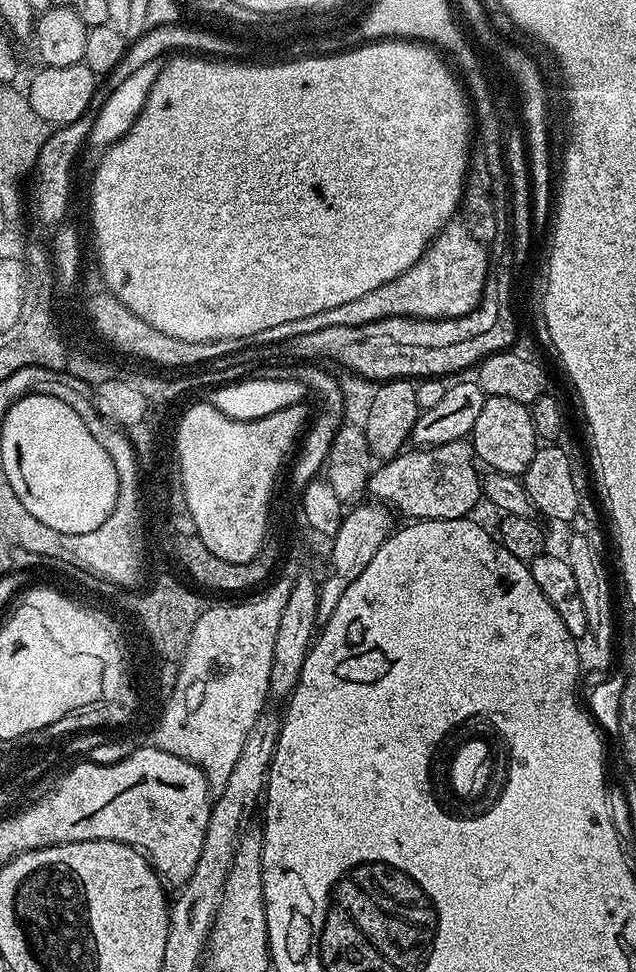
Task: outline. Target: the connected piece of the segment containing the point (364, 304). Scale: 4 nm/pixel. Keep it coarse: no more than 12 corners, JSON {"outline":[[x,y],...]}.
{"outline":[[449,222],[389,284],[262,330],[264,346],[391,316],[453,320],[480,307],[489,249]]}

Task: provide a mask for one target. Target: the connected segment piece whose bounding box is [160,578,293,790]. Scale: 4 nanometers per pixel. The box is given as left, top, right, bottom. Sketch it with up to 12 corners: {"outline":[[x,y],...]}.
{"outline":[[293,581],[208,606],[160,748],[219,790],[269,703]]}

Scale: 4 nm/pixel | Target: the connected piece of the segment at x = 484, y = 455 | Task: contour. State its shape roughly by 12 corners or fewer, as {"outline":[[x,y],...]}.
{"outline":[[487,397],[470,443],[485,469],[523,477],[531,407]]}

